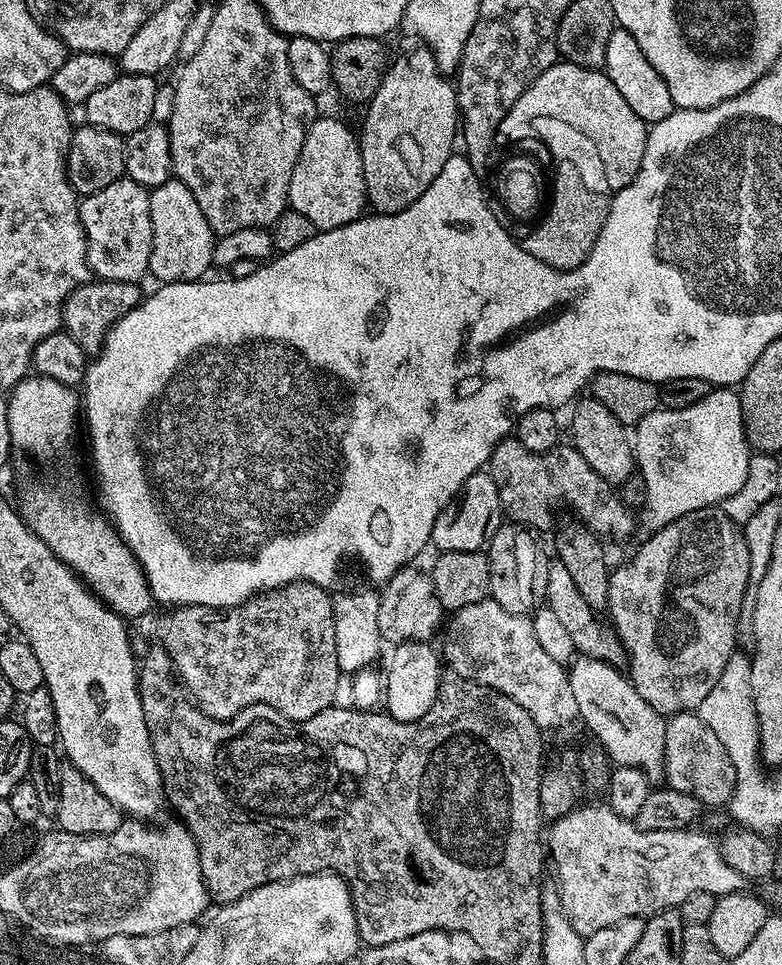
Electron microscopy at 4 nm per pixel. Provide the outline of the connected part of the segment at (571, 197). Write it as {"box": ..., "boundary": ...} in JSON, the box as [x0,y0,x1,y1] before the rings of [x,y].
{"box":[521,161,610,271],"boundary":[[[561,161],[557,166],[559,168],[552,178],[547,208],[538,222],[541,223],[523,236],[521,244],[528,254],[540,262],[554,269],[568,271],[576,269],[589,256],[605,225],[610,202],[605,195],[590,190],[582,182],[571,161]]]}

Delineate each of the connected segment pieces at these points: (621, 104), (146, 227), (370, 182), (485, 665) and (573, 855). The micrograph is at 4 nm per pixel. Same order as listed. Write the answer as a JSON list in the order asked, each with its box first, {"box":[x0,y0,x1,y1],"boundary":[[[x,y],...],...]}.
[{"box":[499,62,649,193],"boundary":[[[557,62],[550,66],[537,80],[510,106],[506,118],[502,118],[499,135],[509,136],[512,140],[535,141],[540,133],[546,133],[547,123],[564,123],[578,130],[590,141],[589,155],[593,155],[597,160],[597,169],[592,170],[593,175],[604,176],[604,184],[612,184],[612,191],[616,193],[616,184],[627,186],[638,174],[642,166],[642,154],[646,154],[646,138],[648,137],[649,125],[645,124],[634,110],[630,110],[626,98],[622,98],[622,93],[614,82],[610,82],[608,73],[594,68],[583,68],[577,64],[567,62]]]},{"box":[80,178,152,284],"boundary":[[[121,178],[110,182],[106,190],[80,200],[80,221],[86,238],[86,258],[93,277],[135,284],[149,275],[152,249],[149,189],[138,182]]]},{"box":[358,42,460,216],"boundary":[[[420,42],[415,45],[417,48],[408,48],[400,57],[391,61],[390,67],[384,74],[384,80],[378,86],[378,90],[367,101],[364,112],[364,129],[358,132],[360,141],[360,153],[362,154],[362,174],[366,182],[366,194],[368,195],[368,204],[373,213],[389,216],[390,214],[398,214],[402,210],[409,208],[414,202],[418,202],[418,198],[422,198],[422,194],[426,194],[426,190],[430,185],[436,183],[438,174],[442,174],[442,166],[446,166],[446,162],[454,155],[455,146],[458,144],[458,125],[460,122],[460,107],[456,104],[456,85],[451,79],[448,80],[442,71],[436,55],[432,53],[432,49],[427,44]]]},{"box":[442,596,578,730],"boundary":[[[489,596],[460,608],[449,619],[442,656],[455,675],[513,698],[542,730],[560,728],[578,718],[568,671],[539,645],[531,617],[511,614]]]},{"box":[546,802,746,936],"boundary":[[[602,802],[602,804],[588,804],[585,806],[577,806],[572,812],[566,814],[560,820],[553,823],[546,832],[546,848],[550,853],[550,864],[556,867],[556,880],[558,885],[558,891],[560,893],[560,901],[564,907],[564,914],[568,917],[568,921],[574,926],[574,930],[578,930],[580,936],[589,936],[594,934],[598,930],[603,928],[609,928],[615,924],[623,924],[625,922],[635,921],[635,916],[639,918],[647,918],[664,912],[668,908],[679,909],[682,902],[686,902],[686,898],[690,898],[690,894],[698,894],[699,892],[705,892],[706,894],[714,894],[718,898],[730,894],[731,892],[739,892],[745,887],[746,879],[738,870],[734,870],[734,867],[730,866],[726,862],[726,858],[723,857],[723,850],[721,845],[715,840],[712,841],[710,837],[704,832],[696,832],[697,830],[689,830],[683,828],[682,830],[642,830],[633,821],[627,820],[624,817],[620,817],[614,812],[608,802]]]}]

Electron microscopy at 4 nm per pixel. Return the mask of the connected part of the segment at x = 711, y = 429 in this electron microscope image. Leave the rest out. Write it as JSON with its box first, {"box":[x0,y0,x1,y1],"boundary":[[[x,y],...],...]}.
{"box":[634,386,750,534],"boundary":[[[716,386],[702,402],[694,402],[694,406],[685,408],[665,408],[646,414],[642,422],[634,426],[635,467],[639,476],[646,482],[648,503],[643,509],[642,528],[651,534],[659,528],[665,528],[670,522],[690,514],[694,510],[702,510],[720,506],[724,499],[730,498],[743,487],[746,457],[750,449],[739,391],[728,386]]]}

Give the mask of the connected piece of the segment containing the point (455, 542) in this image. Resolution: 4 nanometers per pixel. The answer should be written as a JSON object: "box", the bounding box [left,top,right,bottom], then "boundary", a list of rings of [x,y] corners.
{"box":[431,470,505,552],"boundary":[[[487,470],[470,474],[460,492],[438,514],[432,531],[431,547],[441,552],[478,552],[494,538],[505,519],[504,507],[498,498],[498,486]]]}

